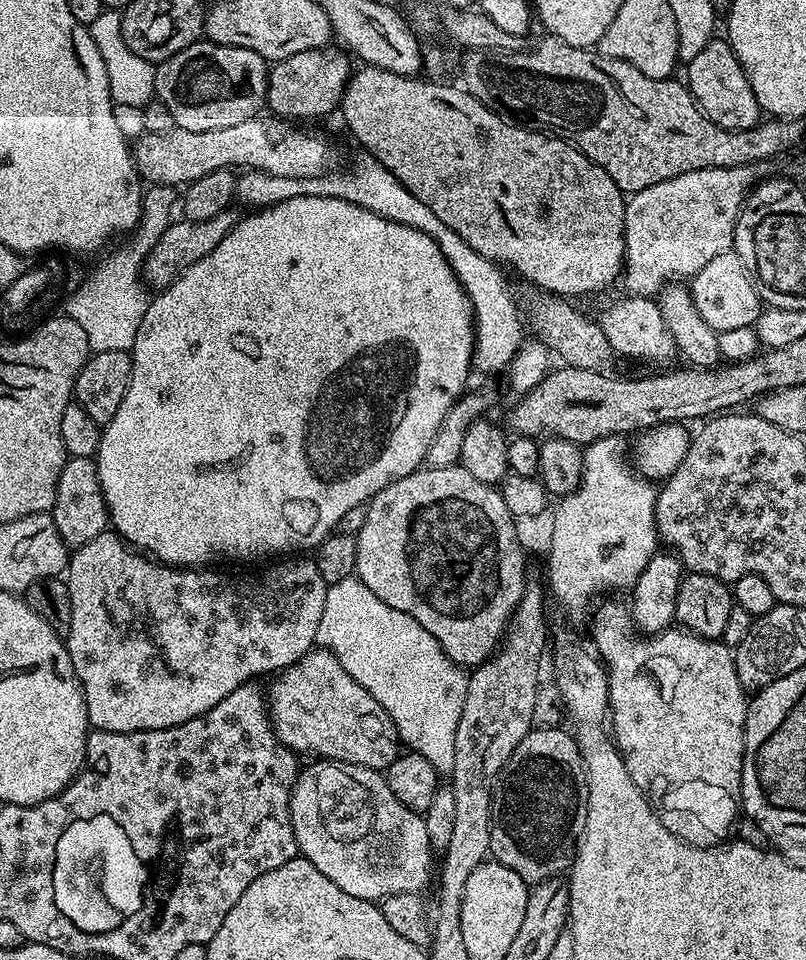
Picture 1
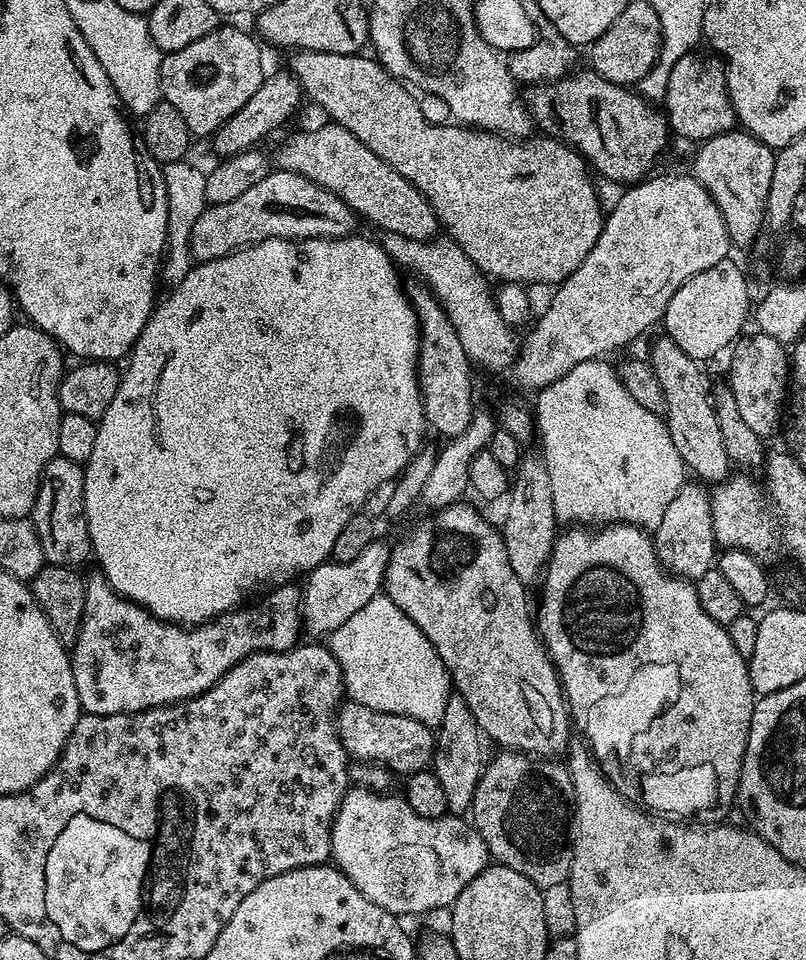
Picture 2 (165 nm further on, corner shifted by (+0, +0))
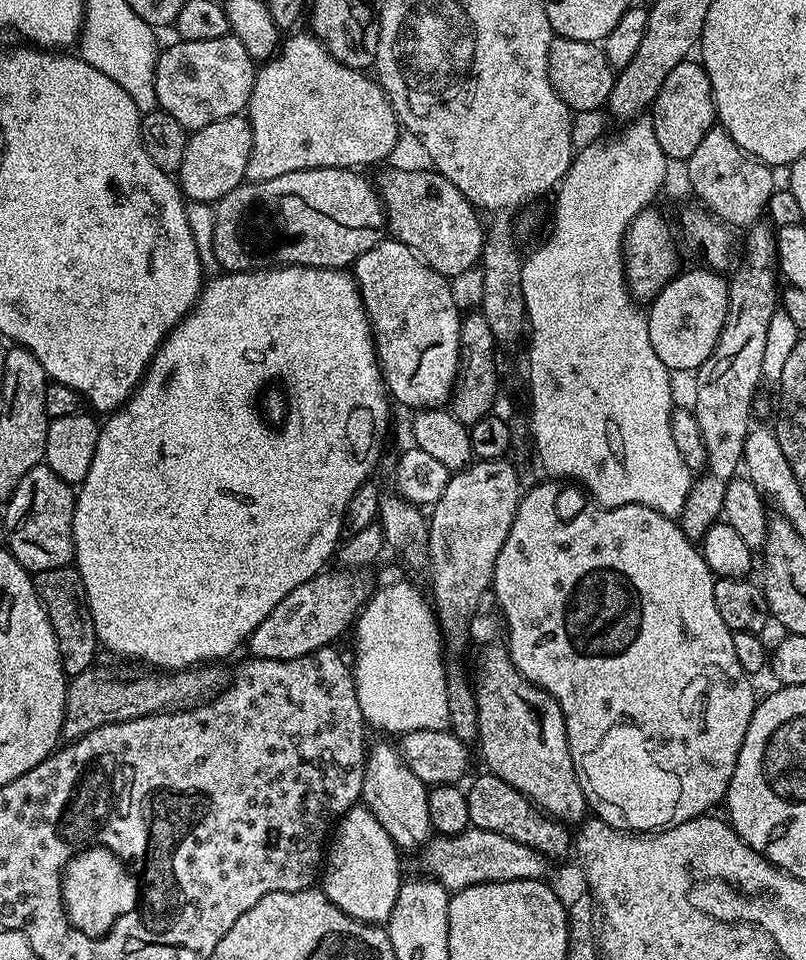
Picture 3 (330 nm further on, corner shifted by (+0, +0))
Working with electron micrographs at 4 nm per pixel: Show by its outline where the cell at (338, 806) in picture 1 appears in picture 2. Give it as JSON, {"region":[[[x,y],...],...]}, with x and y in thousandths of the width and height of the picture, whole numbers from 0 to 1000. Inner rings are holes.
{"region":[[[433,820],[424,831],[412,857],[412,891],[416,903],[444,923],[459,940],[469,940],[474,948],[491,951],[493,955],[511,954],[515,950],[555,947],[566,941],[568,931],[608,899],[605,882],[579,853],[566,848],[548,852],[524,852],[514,848],[500,828],[464,825],[457,821]]]}

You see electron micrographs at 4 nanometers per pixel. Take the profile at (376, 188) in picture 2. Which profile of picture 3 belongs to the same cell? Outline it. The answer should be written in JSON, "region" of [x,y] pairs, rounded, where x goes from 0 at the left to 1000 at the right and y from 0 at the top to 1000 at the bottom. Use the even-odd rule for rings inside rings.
{"region":[[[481,175],[473,181],[471,188],[469,186],[469,199],[476,209],[479,238],[484,243],[485,249],[499,252],[504,256],[509,256],[514,261],[516,261],[516,266],[520,267],[522,271],[527,271],[540,283],[557,290],[565,290],[565,288],[571,288],[574,283],[583,282],[586,278],[589,280],[592,276],[594,276],[596,266],[600,263],[600,243],[603,238],[598,232],[597,222],[581,207],[577,206],[573,202],[573,198],[568,198],[568,194],[563,194],[563,190],[555,188],[555,185],[552,185],[552,183],[546,179],[540,177],[530,178],[531,179],[520,179],[516,175]]]}

